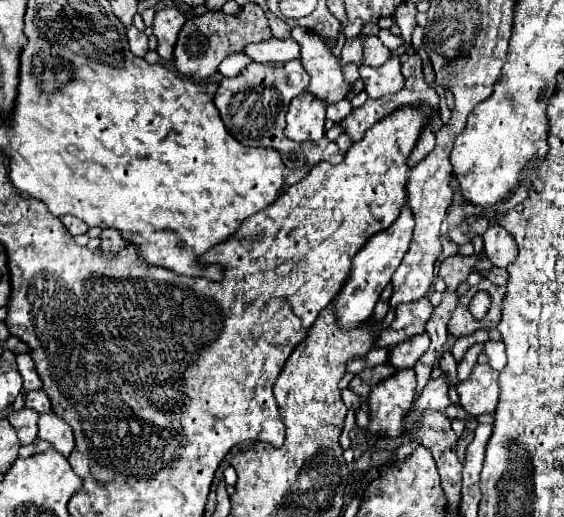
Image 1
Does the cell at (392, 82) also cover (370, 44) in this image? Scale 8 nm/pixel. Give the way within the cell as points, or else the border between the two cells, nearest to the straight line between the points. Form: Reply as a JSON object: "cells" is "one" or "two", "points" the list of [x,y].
{"cells":"two","points":[[363,64],[370,67],[381,67],[384,63],[386,63],[386,61],[388,61],[388,59],[391,59],[391,57]]}

